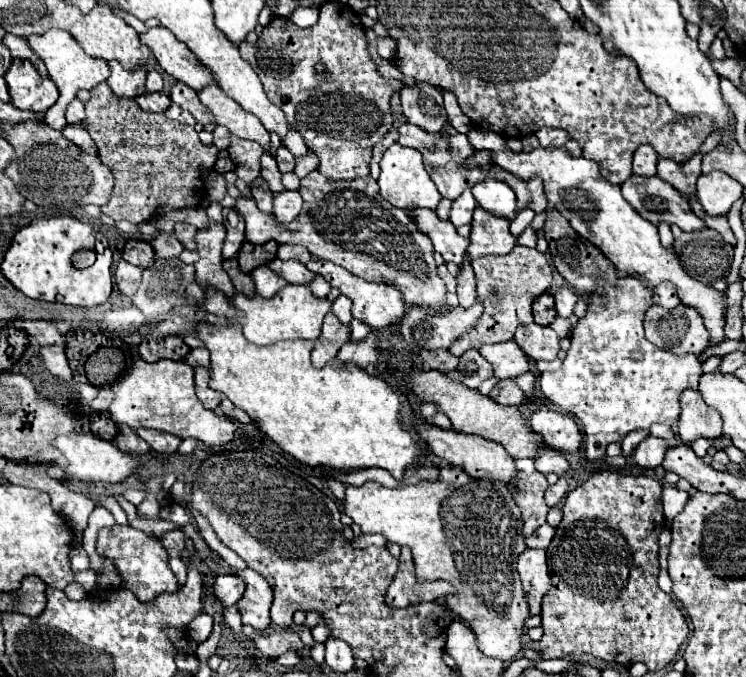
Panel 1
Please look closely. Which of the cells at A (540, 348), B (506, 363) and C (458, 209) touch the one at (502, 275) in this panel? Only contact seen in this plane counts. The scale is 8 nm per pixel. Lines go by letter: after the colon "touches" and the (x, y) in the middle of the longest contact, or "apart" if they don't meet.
A: touches (520, 325)
B: touches (496, 343)
C: apart

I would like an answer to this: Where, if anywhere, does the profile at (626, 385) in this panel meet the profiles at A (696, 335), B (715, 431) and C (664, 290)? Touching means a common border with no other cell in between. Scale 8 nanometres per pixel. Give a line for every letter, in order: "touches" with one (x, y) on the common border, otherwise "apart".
A: touches (655, 344)
B: touches (680, 401)
C: touches (654, 295)

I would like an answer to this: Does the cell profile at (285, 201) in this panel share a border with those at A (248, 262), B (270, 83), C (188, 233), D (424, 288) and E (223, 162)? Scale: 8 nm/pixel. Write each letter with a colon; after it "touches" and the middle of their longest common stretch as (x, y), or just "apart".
A: apart
B: apart
C: apart
D: touches (296, 216)
E: apart

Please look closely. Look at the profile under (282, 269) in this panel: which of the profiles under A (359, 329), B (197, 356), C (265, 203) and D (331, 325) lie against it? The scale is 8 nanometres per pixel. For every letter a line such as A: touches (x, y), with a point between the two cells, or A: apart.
A: apart
B: apart
C: apart
D: apart

